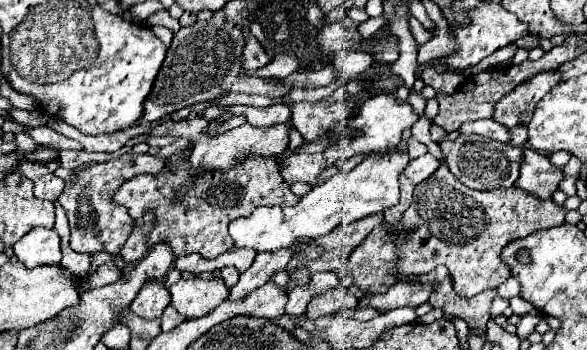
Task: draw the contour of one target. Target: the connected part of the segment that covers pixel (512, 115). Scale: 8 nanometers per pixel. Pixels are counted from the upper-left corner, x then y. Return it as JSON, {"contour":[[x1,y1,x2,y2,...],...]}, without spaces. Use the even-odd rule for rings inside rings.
{"contour":[[539,73,533,79,507,93,497,105,493,119,505,125,511,133,511,145,523,145,527,141,527,125,533,117,537,101,541,101,559,83,559,73]]}

